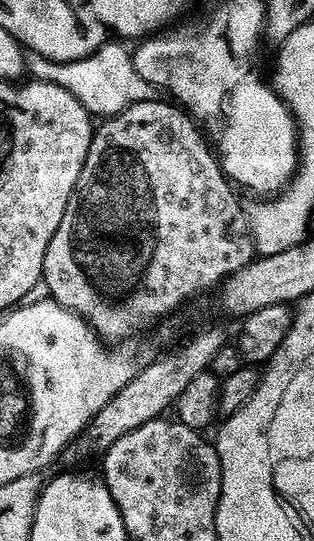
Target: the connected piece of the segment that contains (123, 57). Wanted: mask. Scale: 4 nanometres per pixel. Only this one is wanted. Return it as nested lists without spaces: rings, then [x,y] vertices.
[[[109,41],[92,55],[80,60],[70,60],[68,63],[58,63],[29,51],[25,55],[24,64],[33,79],[52,81],[56,85],[64,86],[91,115],[100,114],[101,117],[109,118],[138,101],[154,100],[158,96],[157,88],[136,74],[131,51],[120,44],[123,43]]]

